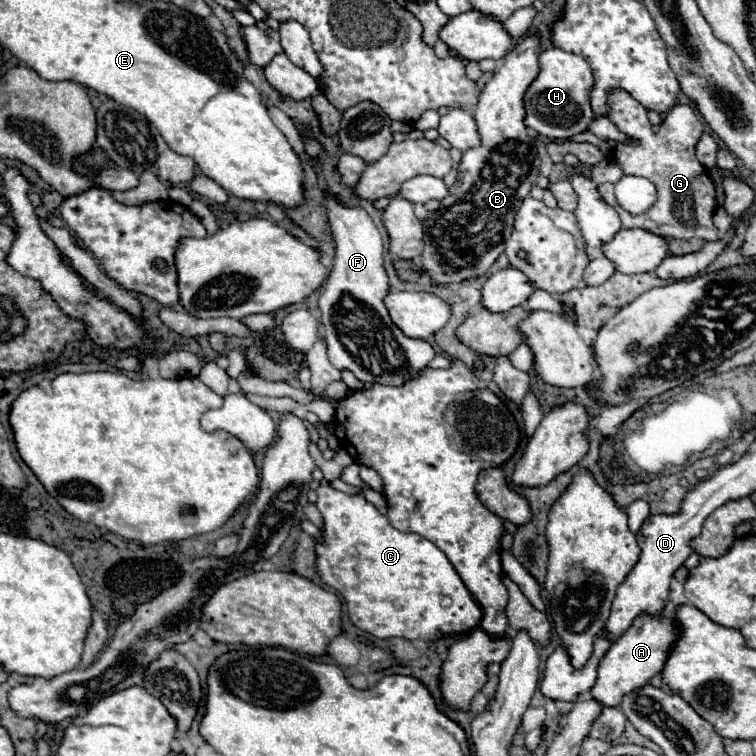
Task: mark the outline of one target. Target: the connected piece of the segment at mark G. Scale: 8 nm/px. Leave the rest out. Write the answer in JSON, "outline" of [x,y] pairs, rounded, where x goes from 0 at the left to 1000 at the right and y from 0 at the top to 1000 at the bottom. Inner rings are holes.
{"outline":[[[810,118],[804,123],[802,155],[823,176],[844,187],[844,192],[815,189],[815,194],[810,197],[810,210],[823,221],[825,231],[854,234],[868,245],[868,253],[870,253],[870,263],[857,279],[847,284],[833,284],[817,271],[812,261],[812,245],[796,242],[791,247],[791,255],[802,269],[807,269],[817,279],[823,290],[823,300],[847,300],[868,311],[884,313],[889,337],[907,337],[907,335],[923,332],[934,319],[950,316],[952,308],[942,298],[942,284],[947,279],[947,245],[942,234],[937,231],[934,221],[921,210],[921,189],[929,181],[931,165],[921,155],[918,144],[913,139],[892,139],[878,152],[873,173],[865,173],[857,160],[854,144],[831,120]]]}

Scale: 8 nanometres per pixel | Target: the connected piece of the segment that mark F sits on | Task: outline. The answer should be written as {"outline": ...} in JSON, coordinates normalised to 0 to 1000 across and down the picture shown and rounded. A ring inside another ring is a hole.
{"outline":[[[437,255],[429,258],[429,271],[444,319],[442,353],[421,401],[434,475],[447,491],[463,491],[479,507],[537,509],[566,485],[577,464],[566,451],[537,446],[513,417],[508,393],[516,377],[508,356],[508,321],[489,284],[476,274],[452,271]]]}

